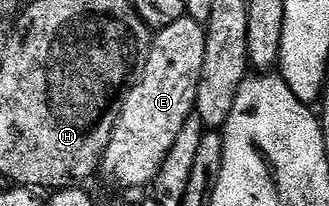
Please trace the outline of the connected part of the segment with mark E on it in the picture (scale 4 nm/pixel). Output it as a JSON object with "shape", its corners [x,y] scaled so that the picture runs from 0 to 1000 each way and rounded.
{"shape":[[[571,78],[532,97],[532,117],[508,117],[508,136],[462,170],[441,320],[410,413],[392,432],[368,558],[337,641],[337,699],[325,699],[319,752],[307,762],[304,840],[319,845],[325,879],[380,922],[416,922],[426,903],[450,908],[477,859],[495,777],[508,777],[508,738],[520,738],[520,699],[532,699],[532,660],[544,660],[544,621],[556,621],[574,558],[590,549],[605,369],[617,350],[617,252],[629,252],[620,121]]]}

